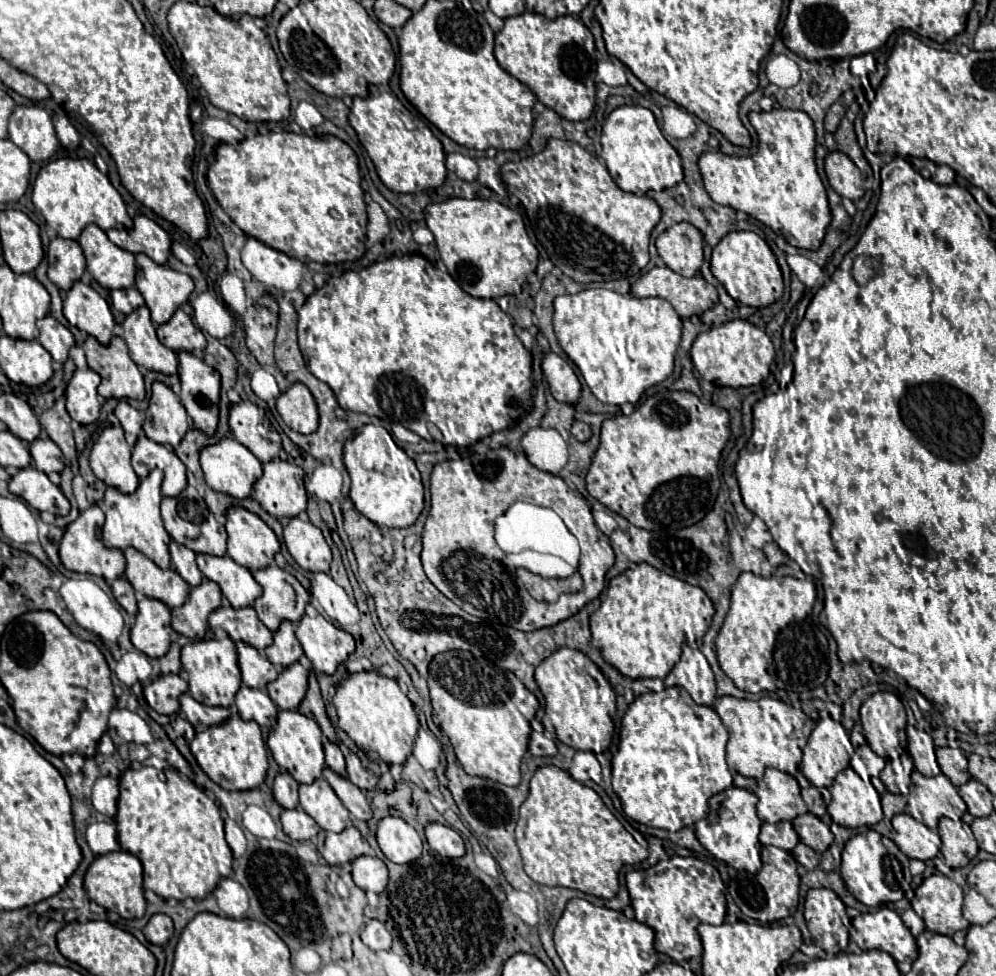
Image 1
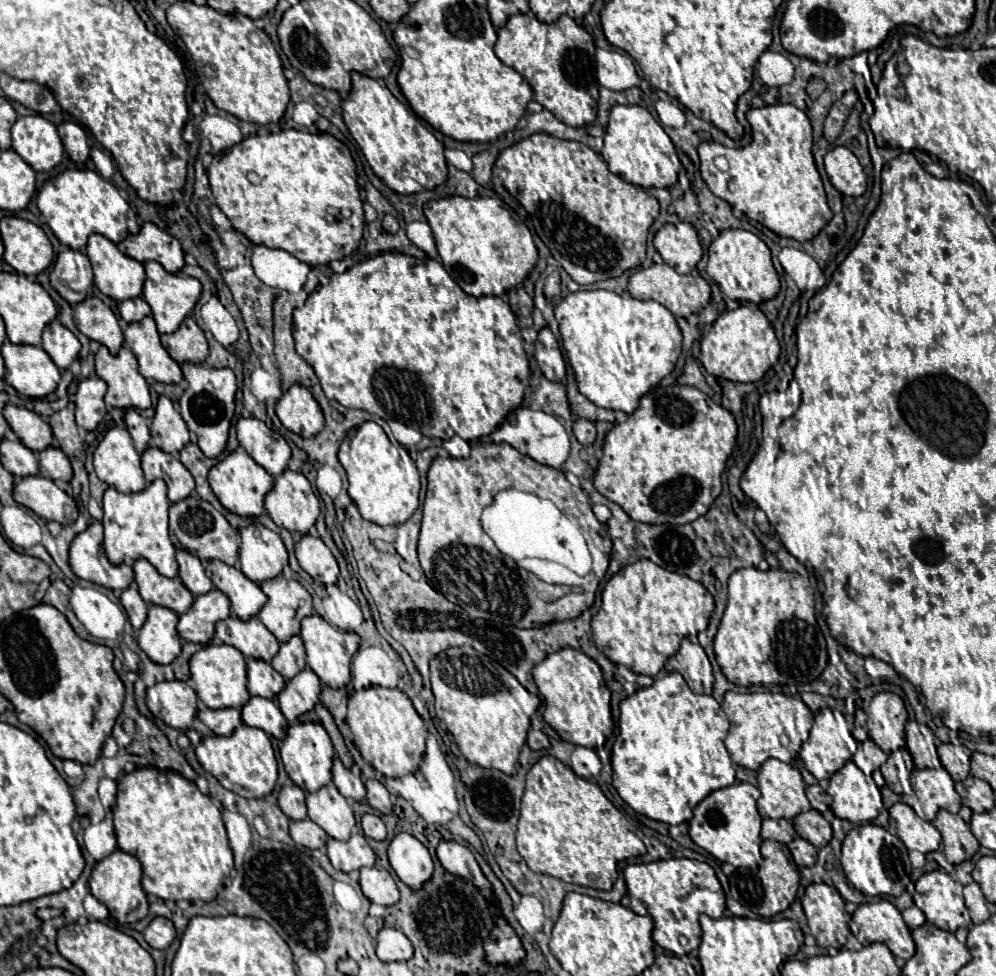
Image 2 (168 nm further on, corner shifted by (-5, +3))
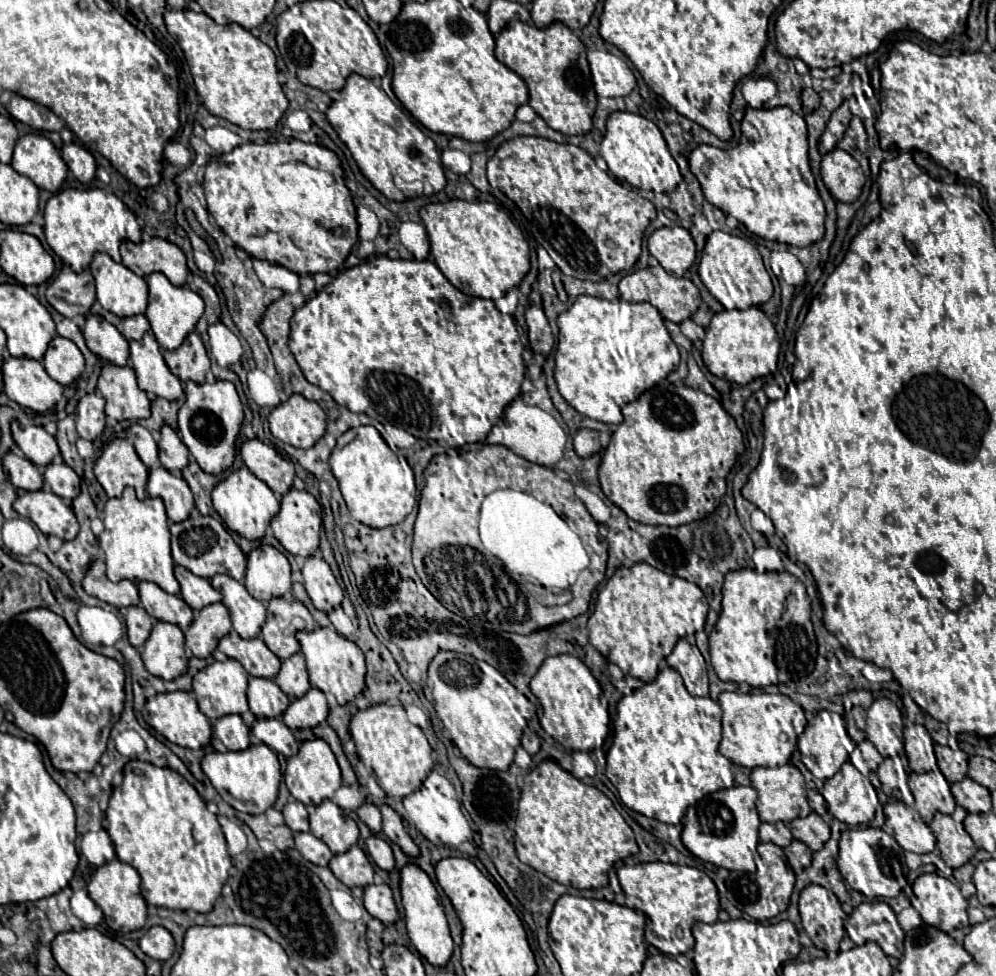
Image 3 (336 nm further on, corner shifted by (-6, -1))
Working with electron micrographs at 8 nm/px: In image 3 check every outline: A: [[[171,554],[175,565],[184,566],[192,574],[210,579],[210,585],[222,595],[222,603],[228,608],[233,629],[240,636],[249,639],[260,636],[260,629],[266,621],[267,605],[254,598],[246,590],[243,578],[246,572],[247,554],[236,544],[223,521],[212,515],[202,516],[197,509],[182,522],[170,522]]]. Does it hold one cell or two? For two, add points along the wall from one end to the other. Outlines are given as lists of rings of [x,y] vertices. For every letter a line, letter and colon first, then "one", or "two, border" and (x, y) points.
A: two, border (209, 578), (216, 573), (227, 573), (242, 581)

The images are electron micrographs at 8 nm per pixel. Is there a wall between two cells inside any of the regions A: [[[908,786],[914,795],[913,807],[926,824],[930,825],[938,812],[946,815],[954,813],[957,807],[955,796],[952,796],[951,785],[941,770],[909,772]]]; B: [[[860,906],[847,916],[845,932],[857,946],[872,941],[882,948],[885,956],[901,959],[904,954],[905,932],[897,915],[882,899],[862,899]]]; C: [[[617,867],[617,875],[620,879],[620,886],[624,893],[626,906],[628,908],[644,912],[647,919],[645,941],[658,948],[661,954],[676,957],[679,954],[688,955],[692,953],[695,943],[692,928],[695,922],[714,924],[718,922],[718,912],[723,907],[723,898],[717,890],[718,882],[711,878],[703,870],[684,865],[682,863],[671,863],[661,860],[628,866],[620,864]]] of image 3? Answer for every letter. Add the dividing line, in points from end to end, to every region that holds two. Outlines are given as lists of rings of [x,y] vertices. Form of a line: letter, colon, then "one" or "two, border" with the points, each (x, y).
A: one
B: one
C: one

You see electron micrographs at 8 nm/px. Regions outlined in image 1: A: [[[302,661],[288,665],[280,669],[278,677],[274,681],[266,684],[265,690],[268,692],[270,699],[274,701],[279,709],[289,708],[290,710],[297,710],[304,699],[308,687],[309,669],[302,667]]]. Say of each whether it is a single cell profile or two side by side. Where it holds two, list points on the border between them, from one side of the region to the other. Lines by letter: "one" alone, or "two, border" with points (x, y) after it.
A: one

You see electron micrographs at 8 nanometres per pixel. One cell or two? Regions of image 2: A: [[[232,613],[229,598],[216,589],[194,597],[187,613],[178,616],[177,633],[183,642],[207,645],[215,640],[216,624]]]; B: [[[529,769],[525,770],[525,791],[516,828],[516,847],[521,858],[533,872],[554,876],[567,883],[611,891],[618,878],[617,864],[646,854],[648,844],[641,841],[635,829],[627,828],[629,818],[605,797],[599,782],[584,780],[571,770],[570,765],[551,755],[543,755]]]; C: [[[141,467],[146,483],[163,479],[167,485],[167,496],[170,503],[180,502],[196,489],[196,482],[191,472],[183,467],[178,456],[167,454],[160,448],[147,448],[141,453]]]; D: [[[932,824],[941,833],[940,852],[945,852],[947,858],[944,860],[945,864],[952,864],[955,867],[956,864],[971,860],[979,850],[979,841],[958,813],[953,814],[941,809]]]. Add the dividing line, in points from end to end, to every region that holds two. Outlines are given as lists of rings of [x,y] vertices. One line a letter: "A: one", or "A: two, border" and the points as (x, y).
A: one
B: one
C: one
D: one

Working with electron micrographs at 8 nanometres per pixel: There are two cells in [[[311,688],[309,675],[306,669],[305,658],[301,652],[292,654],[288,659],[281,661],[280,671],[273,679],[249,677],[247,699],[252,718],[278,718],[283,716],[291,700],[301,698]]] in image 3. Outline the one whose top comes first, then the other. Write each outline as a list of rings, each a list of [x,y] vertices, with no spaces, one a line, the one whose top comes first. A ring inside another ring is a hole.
[[[301,652],[281,661],[280,671],[273,679],[290,700],[301,698],[311,688],[305,658]]]
[[[255,676],[248,679],[247,699],[252,718],[282,717],[291,702],[274,679]]]

